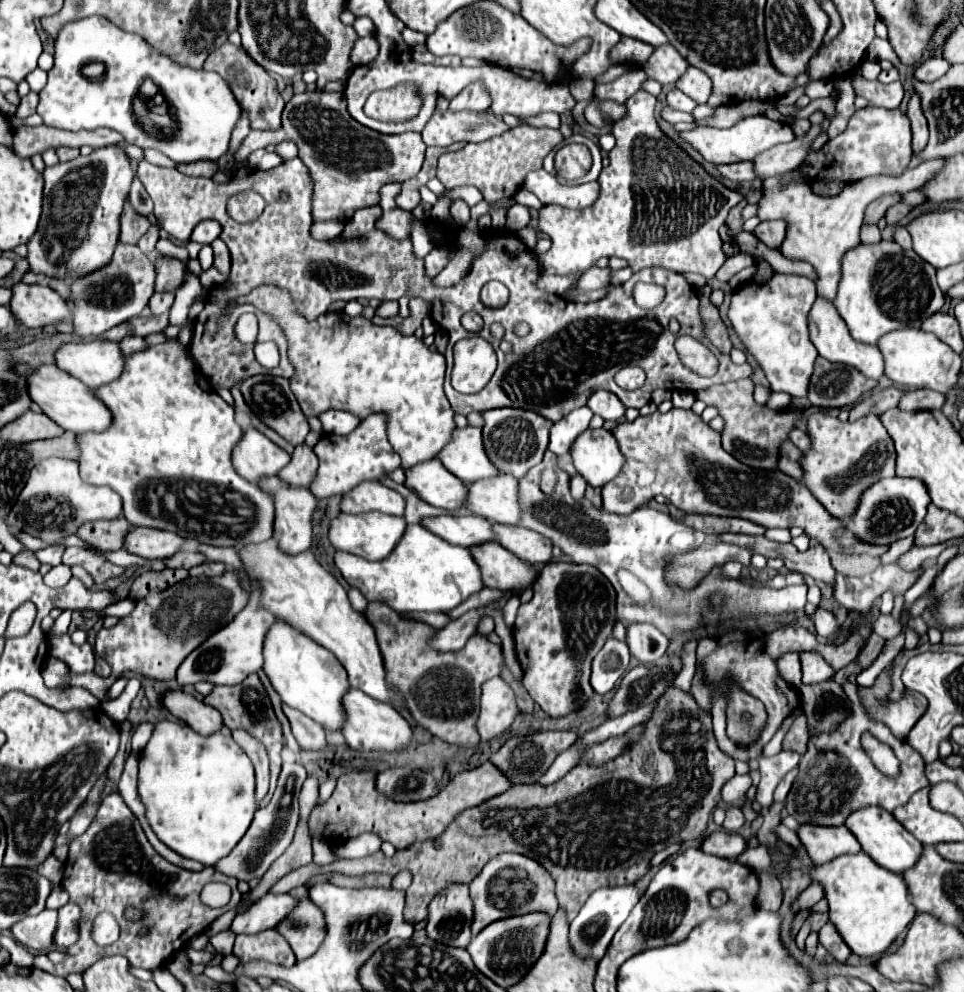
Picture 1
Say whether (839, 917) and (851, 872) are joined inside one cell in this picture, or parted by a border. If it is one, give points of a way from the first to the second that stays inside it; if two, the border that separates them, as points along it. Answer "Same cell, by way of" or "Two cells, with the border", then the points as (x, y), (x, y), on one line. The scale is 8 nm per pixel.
Same cell, by way of (841, 917)

